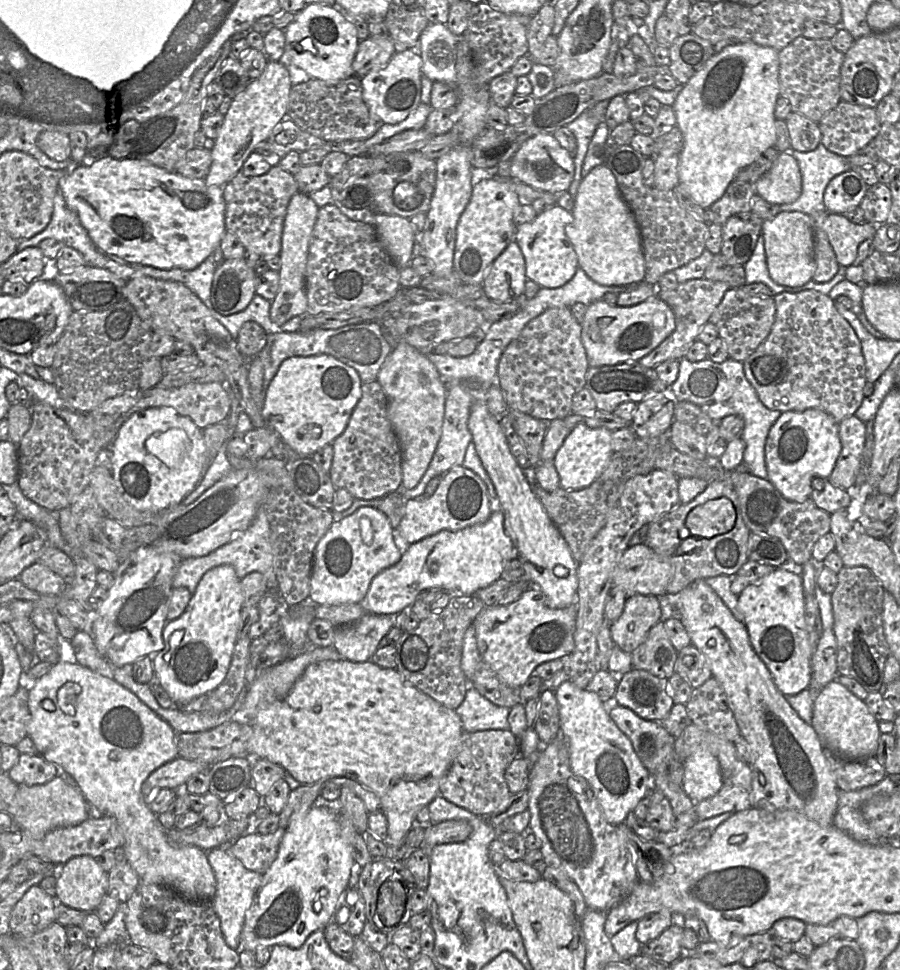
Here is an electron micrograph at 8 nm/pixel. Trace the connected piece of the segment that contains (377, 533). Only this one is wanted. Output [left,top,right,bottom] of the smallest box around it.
[311,506,402,606]

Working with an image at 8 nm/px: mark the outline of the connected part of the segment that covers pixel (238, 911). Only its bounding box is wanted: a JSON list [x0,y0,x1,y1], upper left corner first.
[206,847,263,951]

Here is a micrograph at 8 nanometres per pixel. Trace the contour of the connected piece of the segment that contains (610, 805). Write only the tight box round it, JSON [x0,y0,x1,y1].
[554,681,654,823]

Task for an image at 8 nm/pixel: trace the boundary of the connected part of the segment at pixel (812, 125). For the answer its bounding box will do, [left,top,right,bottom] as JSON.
[785,112,821,152]

